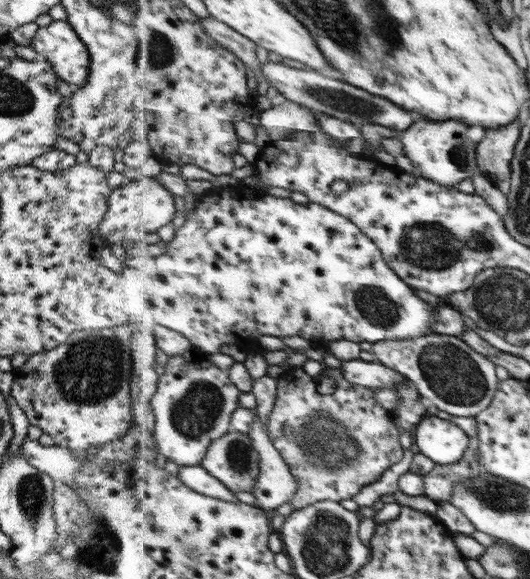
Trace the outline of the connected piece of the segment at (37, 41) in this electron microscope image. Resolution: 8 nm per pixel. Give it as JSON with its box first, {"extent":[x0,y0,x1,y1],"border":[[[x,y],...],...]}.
{"extent":[29,20,88,88],"border":[[[66,20],[51,21],[46,27],[38,27],[36,34],[32,35],[29,47],[41,55],[45,61],[50,63],[54,74],[62,81],[65,81],[72,88],[84,85],[88,78],[88,53],[76,32],[72,31]]]}

